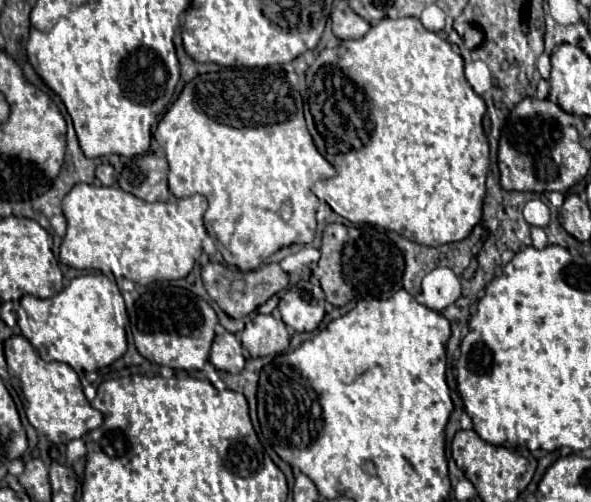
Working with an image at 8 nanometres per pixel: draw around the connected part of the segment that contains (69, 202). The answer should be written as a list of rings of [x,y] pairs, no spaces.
[[[75,184],[71,188],[71,192],[63,198],[63,216],[67,218],[67,234],[63,238],[63,244],[61,244],[61,252],[59,252],[59,258],[63,264],[71,266],[77,270],[101,270],[107,278],[111,280],[117,280],[117,278],[129,278],[133,280],[135,284],[153,284],[153,282],[159,282],[159,280],[179,280],[179,278],[185,278],[193,264],[197,262],[197,258],[201,256],[201,242],[205,240],[205,222],[203,222],[203,216],[207,212],[207,200],[201,196],[201,194],[195,194],[188,198],[174,199],[168,202],[145,202],[145,200],[139,200],[135,198],[133,194],[129,192],[123,192],[121,188],[115,188],[115,186],[89,186],[89,184]]]

